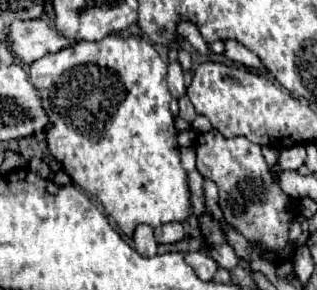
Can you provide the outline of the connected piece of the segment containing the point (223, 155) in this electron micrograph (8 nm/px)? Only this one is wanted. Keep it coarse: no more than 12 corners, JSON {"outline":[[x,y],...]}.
{"outline":[[201,133],[197,171],[229,227],[285,261],[293,201],[261,147]]}

